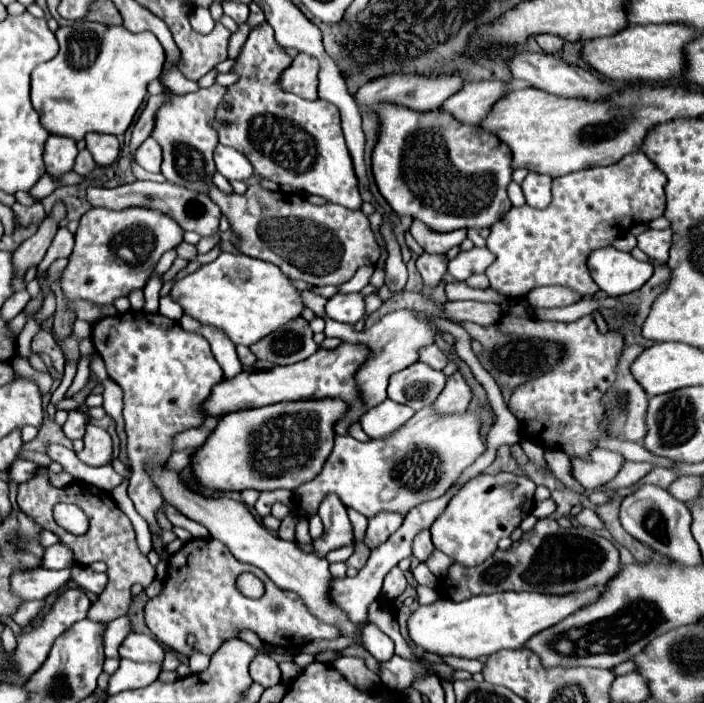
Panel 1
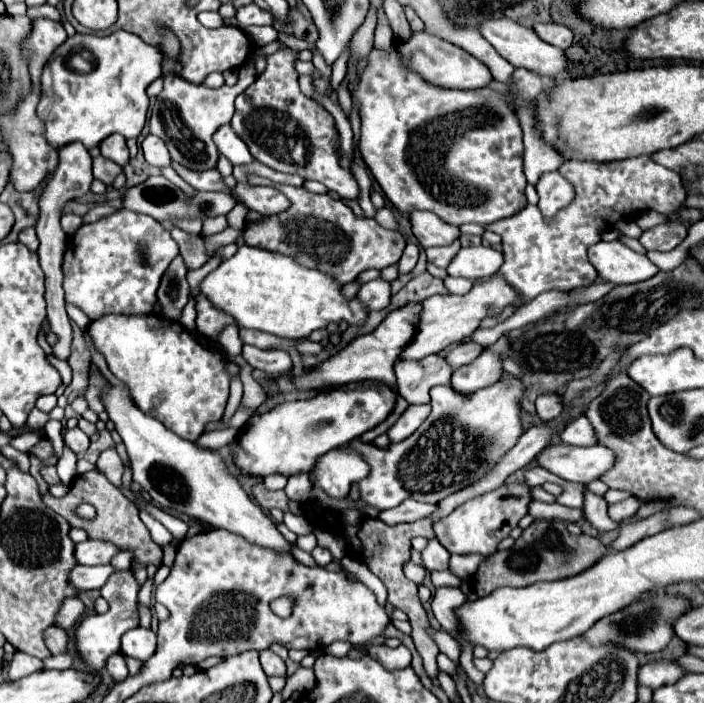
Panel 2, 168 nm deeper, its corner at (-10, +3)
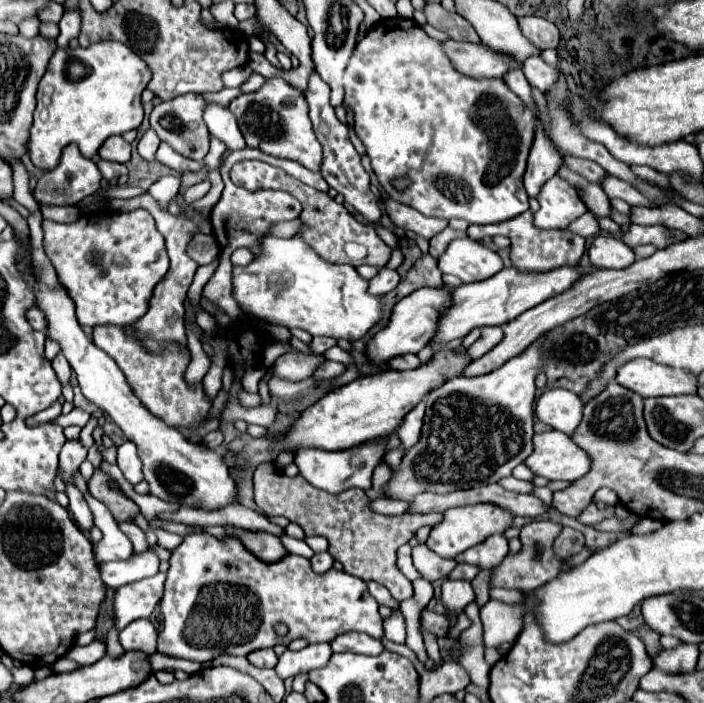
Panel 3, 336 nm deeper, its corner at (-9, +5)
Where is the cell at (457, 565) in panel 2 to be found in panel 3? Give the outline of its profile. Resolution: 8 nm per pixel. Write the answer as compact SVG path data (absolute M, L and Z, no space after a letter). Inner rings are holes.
M491 535L483 543L459 553L455 557L455 561L469 563L479 569L493 569L501 561L501 557L505 557L507 553L509 553L507 537L505 535Z

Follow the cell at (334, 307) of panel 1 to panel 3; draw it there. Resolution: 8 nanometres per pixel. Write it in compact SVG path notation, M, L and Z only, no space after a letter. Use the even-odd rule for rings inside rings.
M383 267L383 269L379 269L379 273L369 281L369 293L371 295L387 295L389 291L393 291L397 285L399 285L399 275L397 275L397 271L391 271L391 269L387 269L387 267Z

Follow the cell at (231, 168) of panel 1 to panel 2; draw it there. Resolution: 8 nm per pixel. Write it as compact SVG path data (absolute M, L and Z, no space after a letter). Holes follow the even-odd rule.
M228 123L222 125L222 127L214 133L214 143L216 143L218 151L230 159L232 165L250 163L250 161L254 159L254 157L250 155L248 147L244 145L244 141L234 133L234 129L232 129Z

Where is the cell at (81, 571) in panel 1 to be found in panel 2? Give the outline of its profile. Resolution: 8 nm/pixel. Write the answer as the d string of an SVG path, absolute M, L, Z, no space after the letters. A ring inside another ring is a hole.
M120 571L114 573L114 577L108 579L108 583L100 589L102 597L106 597L110 609L104 615L86 615L80 625L76 627L76 643L78 643L78 653L80 657L88 663L90 671L100 671L106 665L106 659L114 653L120 651L120 637L128 631L138 627L138 591L140 585L134 579L130 571Z

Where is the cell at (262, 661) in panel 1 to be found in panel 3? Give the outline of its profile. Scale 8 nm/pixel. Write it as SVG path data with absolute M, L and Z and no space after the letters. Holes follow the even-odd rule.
M259 649L247 655L247 659L255 665L255 667L265 667L265 669L273 669L277 665L277 655L273 649Z

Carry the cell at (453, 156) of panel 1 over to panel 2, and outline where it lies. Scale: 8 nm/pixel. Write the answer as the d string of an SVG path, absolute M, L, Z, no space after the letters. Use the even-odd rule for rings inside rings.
M398 41L390 51L372 49L368 63L354 89L360 115L360 155L388 201L400 211L432 211L450 225L478 223L490 225L520 213L528 203L524 189L528 185L522 173L522 127L510 99L490 87L484 89L446 89L418 77L402 65Z

